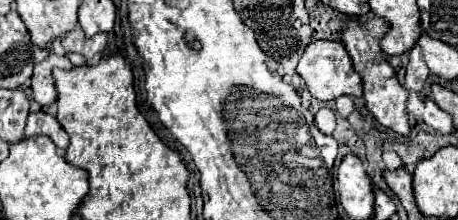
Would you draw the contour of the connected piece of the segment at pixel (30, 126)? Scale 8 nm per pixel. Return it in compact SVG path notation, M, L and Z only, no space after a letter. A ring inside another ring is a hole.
M44 111L30 113L28 123L26 123L26 131L24 131L24 139L36 137L36 135L50 137L58 149L68 147L68 133L62 129L62 125L56 121L56 117L50 113L44 113Z

